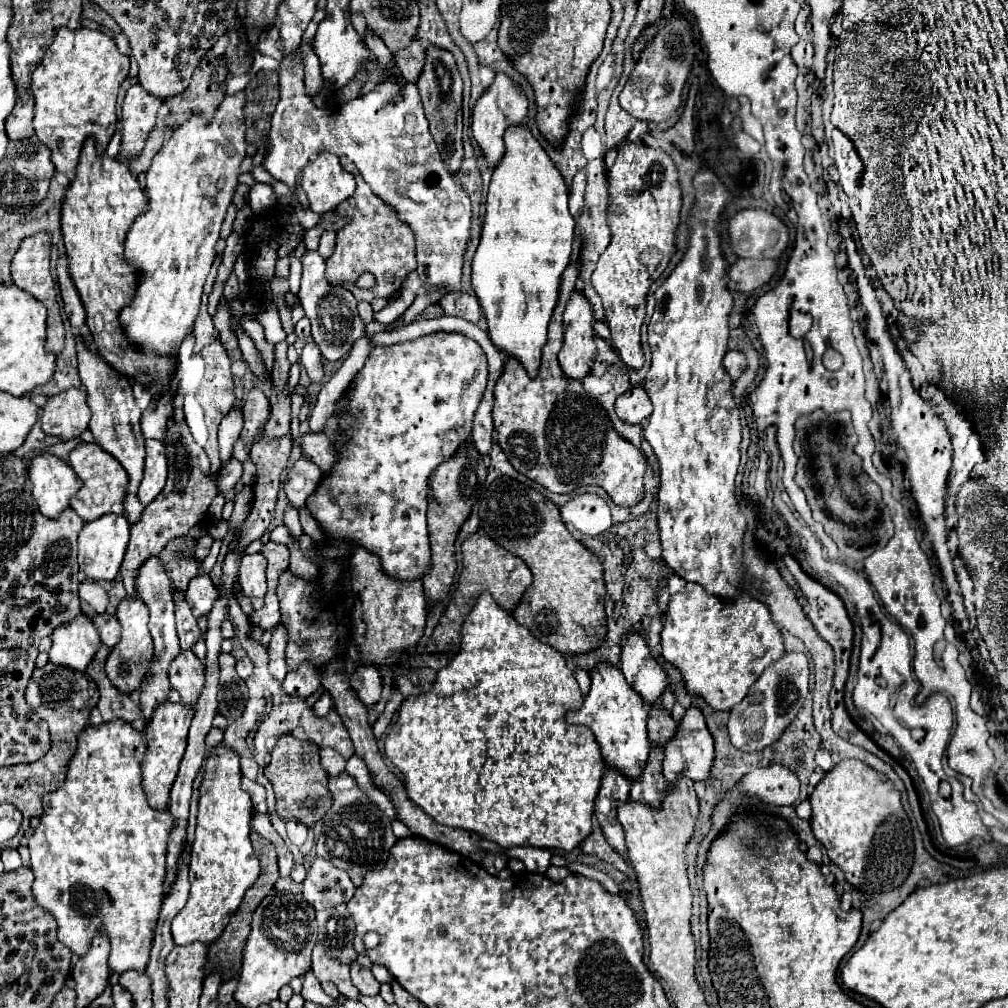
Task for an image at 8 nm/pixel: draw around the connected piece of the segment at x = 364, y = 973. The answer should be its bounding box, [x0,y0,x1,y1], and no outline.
[351,962,379,996]

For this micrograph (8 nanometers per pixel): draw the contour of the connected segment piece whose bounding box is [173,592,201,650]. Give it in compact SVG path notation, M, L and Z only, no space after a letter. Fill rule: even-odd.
M175 594L175 618L177 618L177 634L181 640L181 650L191 650L195 646L195 642L201 638L201 628L197 624L197 620L191 614L191 608L187 606L187 602L183 600L183 594Z

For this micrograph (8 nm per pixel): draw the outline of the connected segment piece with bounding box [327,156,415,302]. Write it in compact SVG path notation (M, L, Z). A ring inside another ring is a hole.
M341 156L341 166L347 172L355 174L357 190L349 200L337 206L337 212L347 220L347 224L337 232L335 252L327 260L327 280L351 290L355 300L371 302L373 298L389 298L401 288L405 276L415 270L415 238L411 238L411 230L407 230L407 226L403 226L403 222L399 222L395 214L391 214L391 208L383 206L383 202L379 202L379 198L371 194L371 188L357 172L353 162ZM365 272L371 272L375 276L375 286L371 290L355 286L355 280Z

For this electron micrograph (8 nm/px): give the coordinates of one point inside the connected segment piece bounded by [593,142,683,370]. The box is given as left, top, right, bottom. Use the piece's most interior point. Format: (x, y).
(644, 194)

